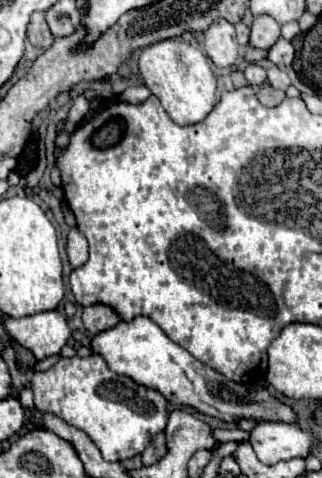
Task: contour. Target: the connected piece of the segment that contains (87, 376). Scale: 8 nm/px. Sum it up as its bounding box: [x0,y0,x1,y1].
[32,353,168,461]

